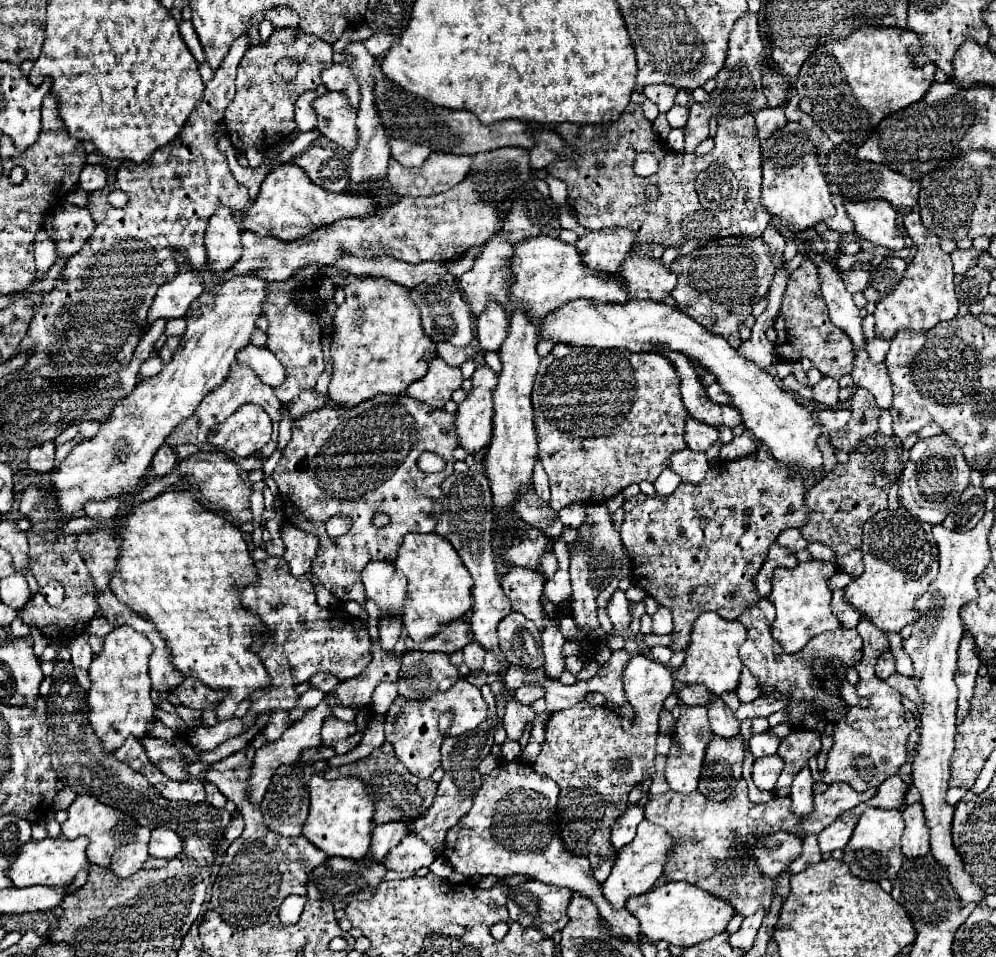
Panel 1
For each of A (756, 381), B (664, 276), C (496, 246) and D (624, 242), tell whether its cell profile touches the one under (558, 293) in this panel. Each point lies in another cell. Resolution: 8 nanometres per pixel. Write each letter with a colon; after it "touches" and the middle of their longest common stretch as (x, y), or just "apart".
A: touches (585, 299)
B: touches (624, 284)
C: touches (512, 274)
D: touches (591, 268)

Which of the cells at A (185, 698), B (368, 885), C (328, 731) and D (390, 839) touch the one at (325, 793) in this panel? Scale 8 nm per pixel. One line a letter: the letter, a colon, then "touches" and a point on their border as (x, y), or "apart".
A: apart
B: touches (347, 858)
C: apart
D: touches (371, 837)

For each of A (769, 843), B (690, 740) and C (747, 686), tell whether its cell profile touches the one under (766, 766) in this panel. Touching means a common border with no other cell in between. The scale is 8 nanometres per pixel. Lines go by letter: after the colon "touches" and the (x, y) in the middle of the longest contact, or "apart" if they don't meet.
A: apart
B: apart
C: apart

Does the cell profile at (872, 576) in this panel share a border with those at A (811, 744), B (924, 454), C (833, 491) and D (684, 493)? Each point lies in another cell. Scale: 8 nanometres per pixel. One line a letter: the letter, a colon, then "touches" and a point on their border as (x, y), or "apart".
A: apart
B: touches (916, 516)
C: touches (862, 542)
D: apart

